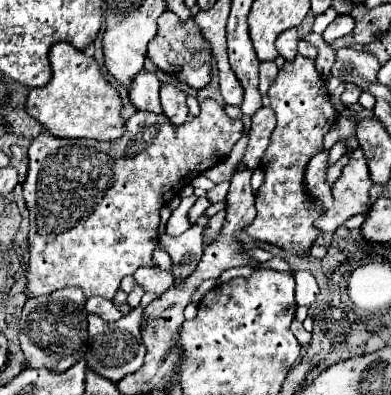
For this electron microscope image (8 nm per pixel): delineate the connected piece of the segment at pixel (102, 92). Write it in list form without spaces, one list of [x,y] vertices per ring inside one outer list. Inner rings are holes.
[[[59,42],[49,52],[53,78],[47,86],[31,88],[27,112],[37,118],[47,132],[59,138],[95,138],[117,140],[125,134],[125,118],[121,116],[123,100],[117,88],[105,78],[103,68],[93,56],[75,50],[69,42]]]

